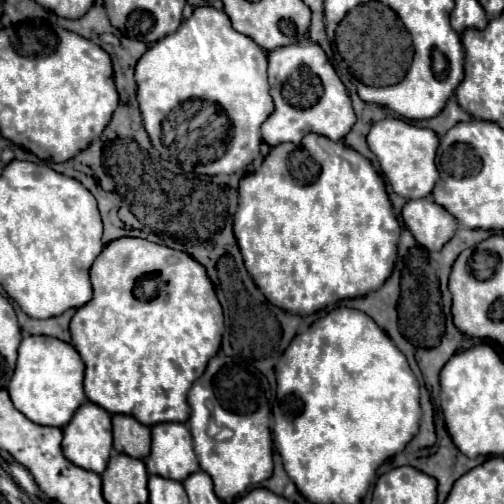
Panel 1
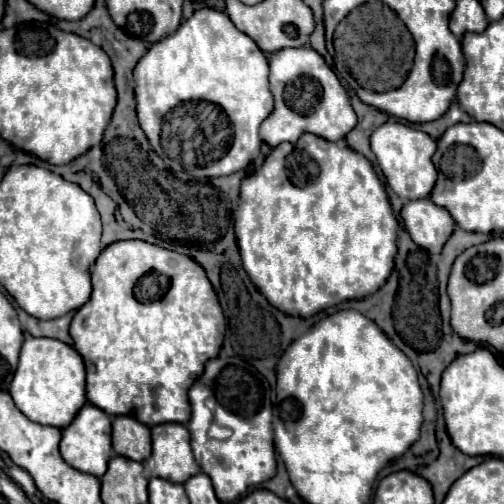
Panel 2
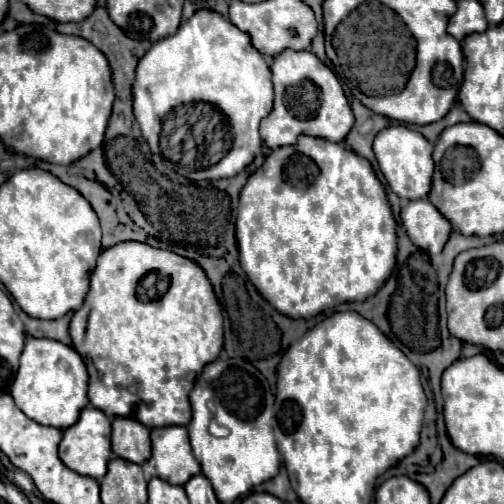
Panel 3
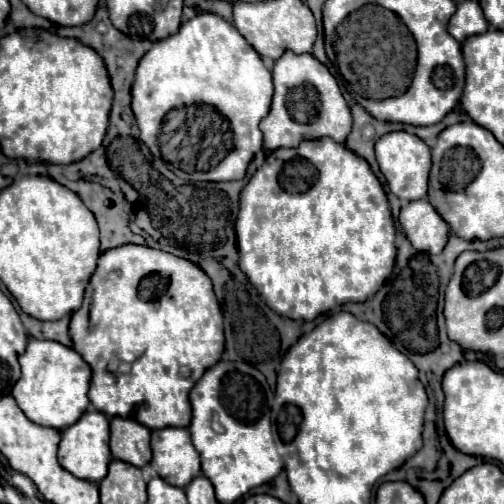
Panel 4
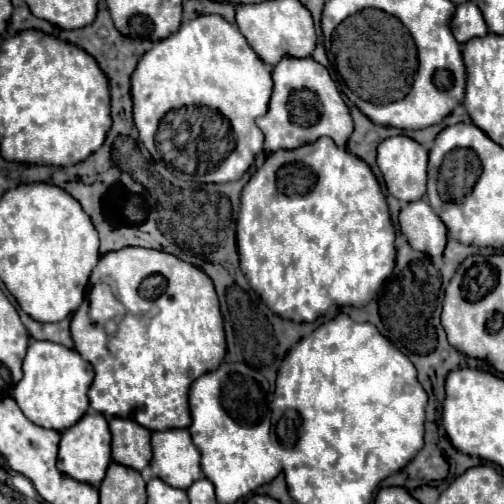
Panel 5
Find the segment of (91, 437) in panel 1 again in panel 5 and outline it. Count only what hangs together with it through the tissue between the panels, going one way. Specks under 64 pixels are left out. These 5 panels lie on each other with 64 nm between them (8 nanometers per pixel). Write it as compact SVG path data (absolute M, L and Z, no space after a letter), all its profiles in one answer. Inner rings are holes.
M88 412L80 418L78 424L74 424L72 428L62 432L62 440L60 440L60 450L58 450L58 464L56 468L76 480L76 482L84 482L90 484L94 488L100 486L106 468L110 466L110 430L108 430L108 420L100 414L100 412Z

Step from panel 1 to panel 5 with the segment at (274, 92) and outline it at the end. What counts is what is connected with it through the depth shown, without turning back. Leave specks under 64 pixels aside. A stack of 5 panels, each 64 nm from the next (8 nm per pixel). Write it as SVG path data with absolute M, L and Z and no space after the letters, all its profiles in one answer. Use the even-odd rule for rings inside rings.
M286 56L280 60L280 64L274 66L272 78L274 92L268 104L268 112L256 120L258 128L264 132L264 150L268 154L280 148L294 150L298 146L316 142L322 136L330 136L338 146L346 146L346 140L352 134L352 118L324 66L312 58Z

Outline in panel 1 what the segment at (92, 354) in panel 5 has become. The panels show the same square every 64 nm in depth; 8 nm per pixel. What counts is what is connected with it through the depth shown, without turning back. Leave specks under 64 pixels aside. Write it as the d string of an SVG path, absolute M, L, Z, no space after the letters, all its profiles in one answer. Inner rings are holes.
M118 238L114 242L110 242L100 256L94 260L92 264L92 288L94 288L94 298L84 304L82 308L76 310L76 314L72 316L70 322L70 334L72 334L72 344L78 350L78 354L82 356L84 364L86 364L86 376L84 376L84 392L88 396L90 402L94 402L96 406L104 408L110 414L128 414L134 416L136 420L140 420L146 426L154 426L160 422L188 422L190 416L190 406L186 402L186 394L192 386L194 380L198 380L204 374L204 368L208 364L208 360L218 352L220 342L222 342L222 332L224 332L224 316L222 316L222 306L216 298L214 286L210 282L210 278L206 276L206 270L200 262L196 262L192 256L188 256L186 252L178 252L172 250L168 246L160 246L160 244L152 244L148 240L142 238Z

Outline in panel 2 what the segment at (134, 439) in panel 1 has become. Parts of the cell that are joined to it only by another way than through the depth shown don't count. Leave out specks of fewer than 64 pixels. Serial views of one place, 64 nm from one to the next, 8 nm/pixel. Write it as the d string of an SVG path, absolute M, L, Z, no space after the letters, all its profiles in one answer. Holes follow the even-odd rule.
M116 416L112 422L112 448L118 456L144 462L150 458L150 428L132 416Z

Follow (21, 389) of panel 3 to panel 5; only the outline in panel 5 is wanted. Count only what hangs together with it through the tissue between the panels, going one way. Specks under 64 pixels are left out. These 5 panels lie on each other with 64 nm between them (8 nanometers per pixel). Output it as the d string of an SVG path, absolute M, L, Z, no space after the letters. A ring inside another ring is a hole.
M32 340L22 370L24 378L14 388L14 400L30 422L62 432L86 414L88 388L94 380L94 368L76 350L54 342Z

